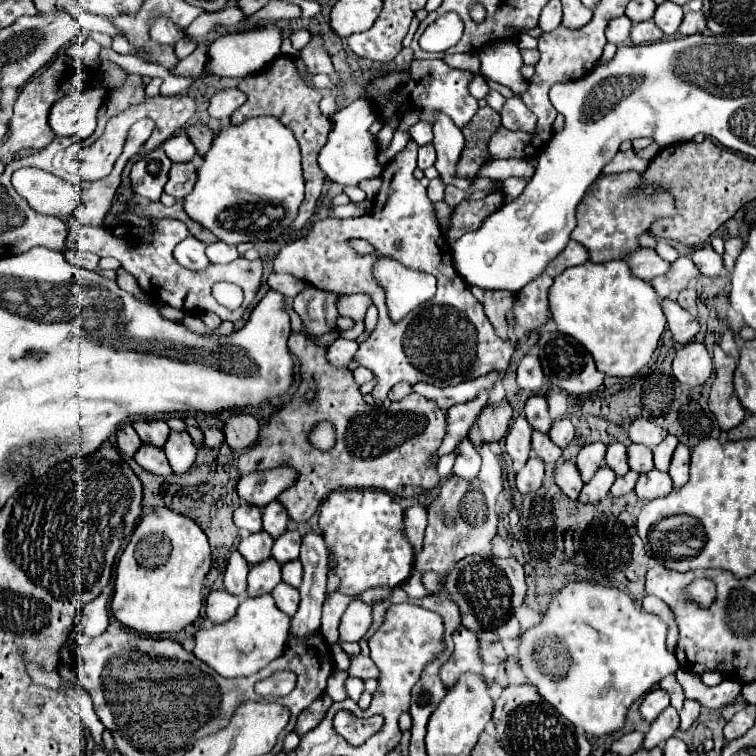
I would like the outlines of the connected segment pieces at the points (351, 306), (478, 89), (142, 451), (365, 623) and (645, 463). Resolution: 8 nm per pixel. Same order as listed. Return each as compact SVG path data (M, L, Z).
M364 294L342 296L342 298L336 302L340 316L350 316L350 318L354 318L354 322L364 322L364 314L366 314L366 308L368 308L370 304L372 304L370 298L364 296Z
M474 74L474 78L470 80L470 94L472 94L476 100L480 100L480 98L486 96L486 92L488 92L488 84L484 82L484 78L482 78L480 74Z
M142 444L138 448L138 452L134 454L134 460L148 472L158 474L158 476L168 476L172 474L172 468L166 460L166 454L162 452L162 448L150 446L150 444Z
M360 600L348 604L340 620L340 642L358 642L372 624L372 608Z
M630 444L628 446L628 464L630 464L630 470L634 472L650 472L654 468L654 462L652 462L652 450L644 444Z

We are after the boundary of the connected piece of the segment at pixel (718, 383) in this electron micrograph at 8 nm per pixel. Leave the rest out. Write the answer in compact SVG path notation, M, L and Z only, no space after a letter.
M718 344L714 346L714 370L716 370L716 378L712 382L712 390L710 390L710 410L714 412L718 424L722 430L730 430L734 426L738 426L746 414L746 410L742 408L740 400L736 398L734 386L732 386L732 376L736 370L736 360L732 356L728 356Z

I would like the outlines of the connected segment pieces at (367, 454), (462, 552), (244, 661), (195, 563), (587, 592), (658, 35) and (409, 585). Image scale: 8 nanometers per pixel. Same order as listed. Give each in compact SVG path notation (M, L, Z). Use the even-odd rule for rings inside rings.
M292 334L288 338L288 348L300 360L300 386L296 394L282 402L266 424L260 426L254 446L234 460L240 474L266 470L278 464L298 468L298 484L288 488L288 492L282 492L278 498L294 522L310 520L322 500L334 490L376 488L408 498L428 492L438 484L438 472L428 468L428 460L434 456L444 438L446 414L434 400L426 400L422 394L412 392L390 406L368 404L354 382L352 370L328 362L328 348L308 340L306 334ZM308 388L318 390L318 396L310 406L302 402ZM320 422L336 426L338 438L330 452L320 452L310 442L310 432Z
M478 444L478 454L482 458L482 468L476 478L472 480L458 480L456 486L446 486L446 482L440 486L438 500L428 510L428 528L424 538L424 548L420 554L416 554L416 568L422 570L434 570L440 574L448 574L450 568L470 554L490 554L490 540L496 536L496 496L502 490L502 466L498 458L492 454L490 444ZM440 510L448 510L456 526L452 528L452 534L446 534L446 526L440 520Z
M270 594L246 598L238 606L232 620L214 624L212 628L198 628L194 634L194 656L206 662L224 678L246 678L260 672L284 650L290 632L290 618L280 612Z
M156 508L140 520L116 564L112 616L144 634L180 632L200 614L202 580L210 564L210 546L198 524L170 508Z
M584 580L568 582L562 590L558 590L552 596L540 624L522 632L520 664L524 668L524 674L528 676L528 682L536 686L538 694L568 722L584 728L592 736L612 734L614 730L620 730L624 726L626 712L636 700L650 692L664 676L676 674L680 670L674 652L666 648L666 632L666 622L662 622L656 614L648 614L642 608L636 608L636 602L626 592L614 586L602 586ZM538 648L546 648L546 654L538 654ZM614 674L618 674L614 678L614 688L618 688L618 696L608 690Z
M646 20L646 22L638 22L632 26L630 32L630 40L632 44L646 44L646 42L658 42L662 40L664 34L660 32L660 28L654 24L654 20Z
M412 570L412 576L402 584L402 588L412 596L412 598L424 598L426 594L430 594L424 584L422 584L422 574L420 570Z

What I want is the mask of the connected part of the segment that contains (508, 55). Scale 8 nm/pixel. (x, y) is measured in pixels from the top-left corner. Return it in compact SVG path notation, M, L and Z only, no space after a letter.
M498 40L480 50L480 74L508 86L514 94L522 94L528 82L520 76L520 48L512 40Z

